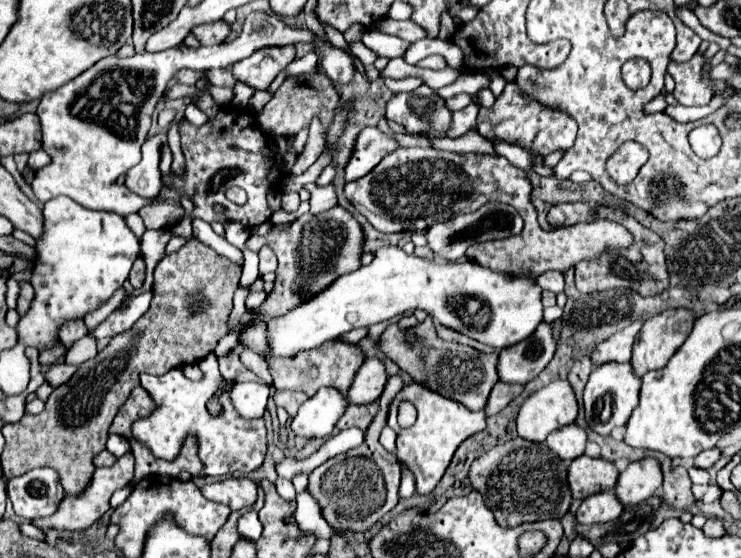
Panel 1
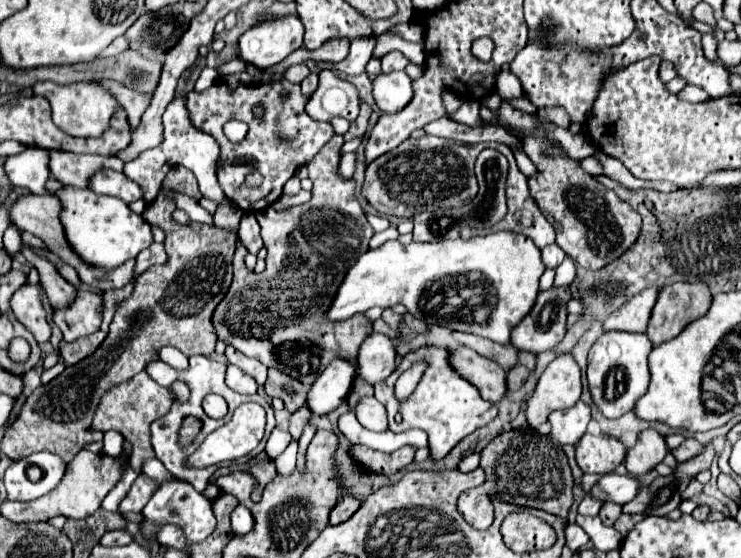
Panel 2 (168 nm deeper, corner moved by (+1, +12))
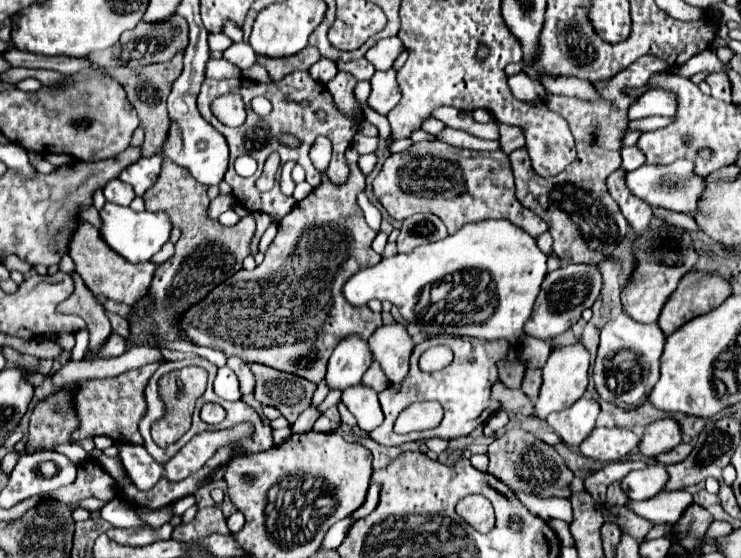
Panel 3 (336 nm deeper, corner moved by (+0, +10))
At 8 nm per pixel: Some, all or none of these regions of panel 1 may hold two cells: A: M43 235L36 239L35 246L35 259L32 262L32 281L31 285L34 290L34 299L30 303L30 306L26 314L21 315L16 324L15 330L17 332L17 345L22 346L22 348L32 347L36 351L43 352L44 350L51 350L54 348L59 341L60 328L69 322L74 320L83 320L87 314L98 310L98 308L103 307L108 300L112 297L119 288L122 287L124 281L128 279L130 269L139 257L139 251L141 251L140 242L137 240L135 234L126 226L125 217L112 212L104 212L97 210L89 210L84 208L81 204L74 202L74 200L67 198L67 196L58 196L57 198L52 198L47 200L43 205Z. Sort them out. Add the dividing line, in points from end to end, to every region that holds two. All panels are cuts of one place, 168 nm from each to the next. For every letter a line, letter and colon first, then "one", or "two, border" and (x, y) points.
A: one

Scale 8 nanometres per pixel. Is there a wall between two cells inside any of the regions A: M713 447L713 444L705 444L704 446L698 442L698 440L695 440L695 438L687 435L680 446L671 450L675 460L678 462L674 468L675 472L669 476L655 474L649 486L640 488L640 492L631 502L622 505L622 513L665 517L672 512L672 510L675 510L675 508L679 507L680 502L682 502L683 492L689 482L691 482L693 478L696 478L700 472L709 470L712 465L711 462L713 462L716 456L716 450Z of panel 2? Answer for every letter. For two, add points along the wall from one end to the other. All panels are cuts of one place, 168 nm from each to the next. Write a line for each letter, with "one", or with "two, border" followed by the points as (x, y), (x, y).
A: two, border (703, 445), (700, 451), (693, 457), (678, 463)

